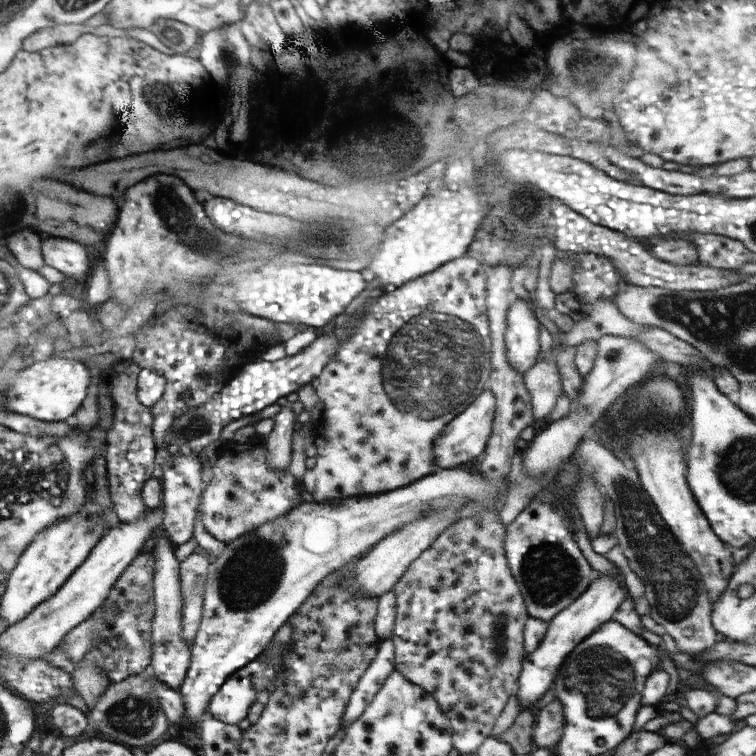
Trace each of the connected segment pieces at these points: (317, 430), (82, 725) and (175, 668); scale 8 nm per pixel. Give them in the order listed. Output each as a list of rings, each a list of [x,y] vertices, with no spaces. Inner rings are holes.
[[[464,255],[460,258],[451,260],[446,264],[437,268],[434,272],[430,274],[416,278],[402,285],[399,292],[394,294],[382,295],[373,302],[369,303],[366,309],[366,322],[362,320],[364,326],[358,326],[356,332],[352,332],[348,340],[344,339],[341,341],[339,348],[340,354],[335,356],[320,373],[318,376],[318,385],[316,386],[316,394],[320,402],[324,403],[324,409],[320,418],[320,421],[314,424],[313,431],[313,443],[316,445],[316,465],[312,470],[306,469],[306,473],[303,476],[301,484],[304,486],[304,490],[307,490],[319,501],[332,501],[332,500],[344,500],[344,499],[371,499],[372,496],[378,494],[386,494],[387,492],[392,492],[392,490],[397,490],[398,488],[403,488],[409,484],[414,484],[418,482],[422,477],[430,476],[439,469],[436,464],[434,464],[434,456],[430,452],[430,446],[432,446],[432,440],[438,440],[440,434],[444,432],[444,428],[451,423],[456,416],[461,412],[464,412],[465,408],[481,393],[484,387],[484,383],[489,378],[491,372],[490,357],[491,357],[491,347],[488,338],[489,326],[488,326],[488,315],[487,315],[487,304],[485,298],[487,296],[487,278],[489,269],[478,262],[476,258],[472,256]],[[402,446],[402,458],[406,460],[398,460],[400,466],[404,462],[404,468],[400,472],[404,472],[406,476],[386,476],[386,458],[388,454],[398,454]],[[416,446],[426,446],[426,456],[422,460],[410,460],[410,458],[416,458],[418,452],[416,452]]]
[[[60,702],[52,705],[50,722],[52,722],[54,733],[66,736],[66,738],[76,738],[76,736],[80,736],[88,728],[87,715],[82,710],[78,710],[78,708],[70,704]]]
[[[156,534],[152,536],[155,539],[155,546],[152,550],[156,558],[155,573],[153,580],[154,602],[155,602],[155,619],[152,621],[152,660],[151,666],[156,674],[158,681],[163,682],[172,690],[180,690],[188,667],[190,666],[191,648],[186,646],[182,640],[182,609],[183,598],[181,594],[181,578],[179,574],[180,562],[174,555],[175,548],[164,536]]]

